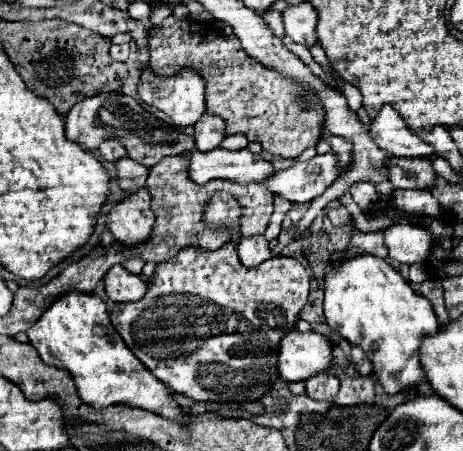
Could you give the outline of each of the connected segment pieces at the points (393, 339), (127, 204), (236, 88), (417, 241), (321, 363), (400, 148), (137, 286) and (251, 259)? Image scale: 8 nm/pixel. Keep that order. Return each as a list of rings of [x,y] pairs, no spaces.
[[[360,255],[330,263],[326,269],[326,323],[350,345],[368,351],[372,373],[388,395],[416,389],[424,379],[420,365],[420,345],[426,335],[436,335],[440,325],[430,301],[412,291],[402,275],[384,259]]]
[[[140,189],[114,205],[112,213],[108,215],[108,229],[116,241],[128,247],[148,241],[148,235],[152,233],[156,221],[150,199],[150,193],[146,189]]]
[[[170,15],[154,25],[148,41],[150,69],[158,77],[172,77],[182,69],[198,71],[204,77],[208,85],[206,113],[224,119],[226,135],[242,133],[248,141],[260,143],[264,151],[284,159],[294,159],[320,141],[326,119],[320,97],[302,83],[266,69],[240,47],[234,35],[226,37],[216,27],[204,25],[192,17],[176,19]]]
[[[412,223],[390,225],[384,231],[384,239],[388,243],[390,259],[396,259],[402,265],[424,263],[428,257],[428,247],[432,245],[430,233]]]
[[[290,331],[278,345],[278,375],[292,383],[304,381],[312,371],[322,371],[332,363],[332,343],[314,331]]]
[[[392,107],[380,109],[380,115],[372,121],[370,137],[374,143],[390,155],[410,157],[410,159],[426,159],[436,155],[434,147],[420,139]]]
[[[122,265],[112,267],[112,271],[108,271],[108,275],[104,277],[104,283],[106,283],[108,297],[116,303],[138,301],[144,297],[146,287],[148,287],[148,283],[144,279],[126,271]]]
[[[256,235],[256,237],[240,237],[238,241],[238,259],[240,263],[244,263],[246,267],[256,267],[262,261],[270,259],[272,251],[268,247],[268,241],[264,235]]]

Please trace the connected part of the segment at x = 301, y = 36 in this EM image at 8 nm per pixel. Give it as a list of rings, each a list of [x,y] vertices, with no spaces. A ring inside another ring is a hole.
[[[304,1],[304,3],[296,5],[296,7],[290,5],[282,15],[284,15],[286,35],[294,43],[302,43],[306,47],[312,47],[312,45],[318,43],[318,37],[316,37],[318,13],[308,1]]]

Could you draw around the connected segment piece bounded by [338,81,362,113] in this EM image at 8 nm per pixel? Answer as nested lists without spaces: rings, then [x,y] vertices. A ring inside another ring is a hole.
[[[338,81],[338,85],[340,85],[342,91],[344,91],[344,97],[346,97],[346,101],[348,101],[348,109],[350,109],[352,113],[356,113],[356,111],[360,109],[360,105],[362,105],[362,95],[360,95],[360,91],[356,91],[356,87],[352,87],[348,81]]]

